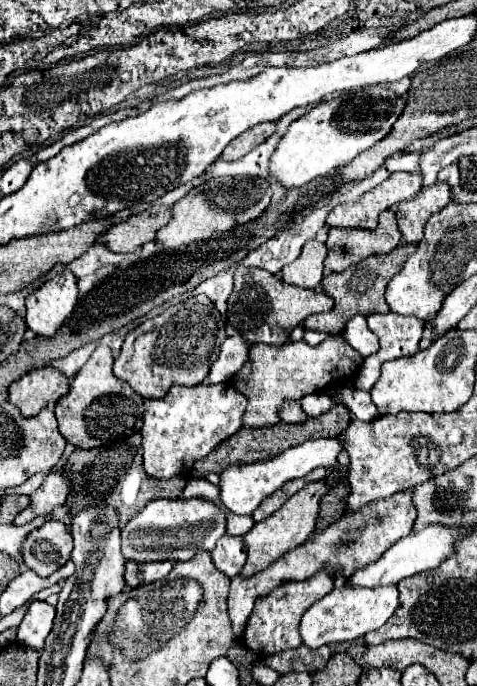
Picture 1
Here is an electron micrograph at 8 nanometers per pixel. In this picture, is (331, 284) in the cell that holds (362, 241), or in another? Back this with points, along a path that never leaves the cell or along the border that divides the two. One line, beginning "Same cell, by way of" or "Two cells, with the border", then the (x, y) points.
Two cells, with the border (324, 274), (345, 271), (348, 267), (357, 265), (362, 259), (370, 255), (391, 253), (398, 247), (402, 239)

